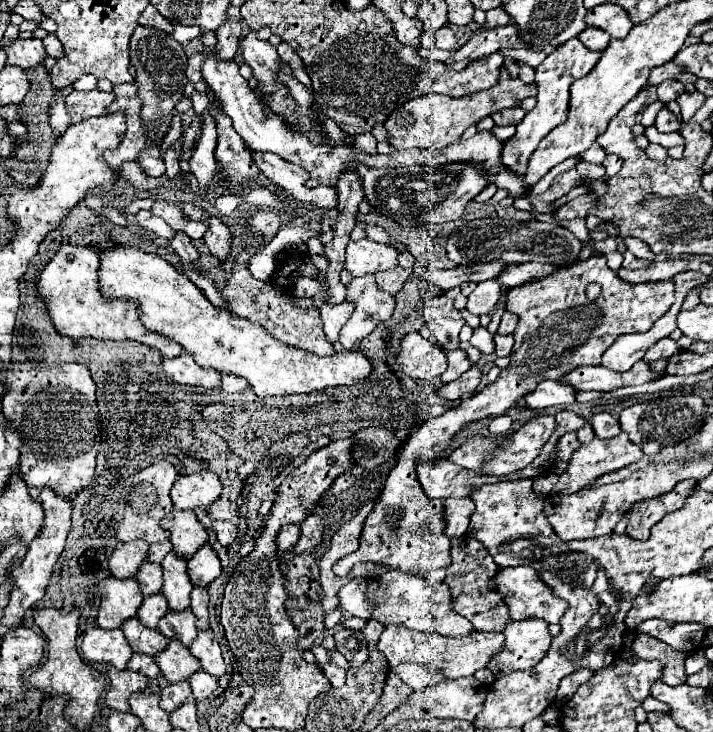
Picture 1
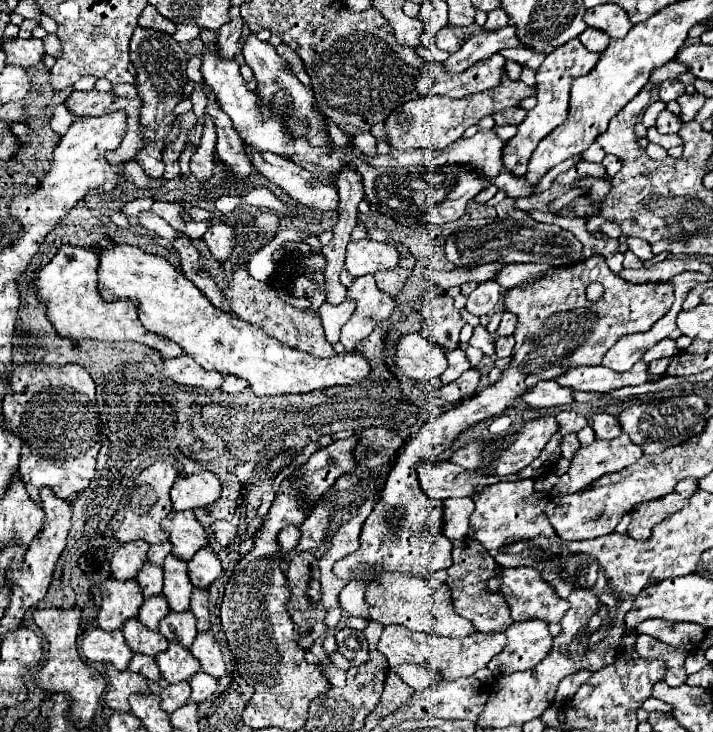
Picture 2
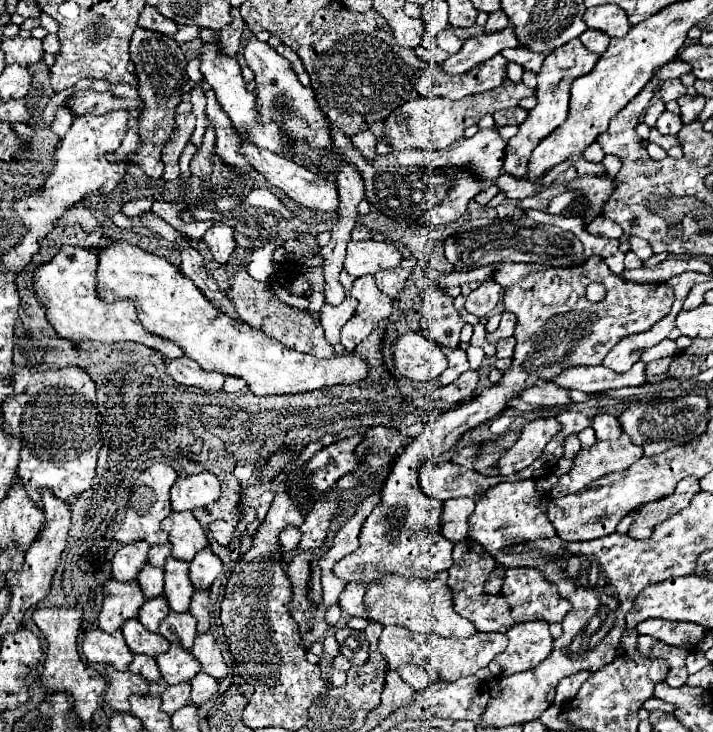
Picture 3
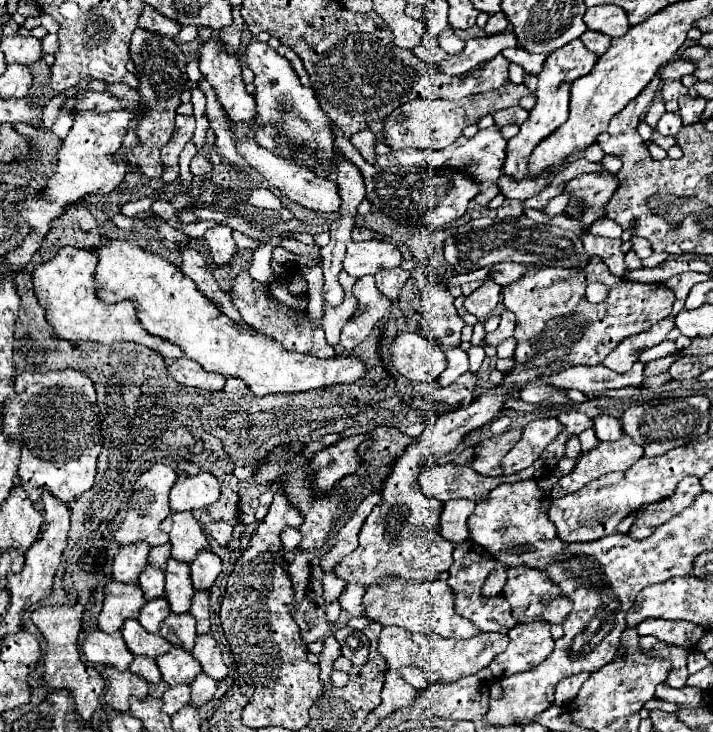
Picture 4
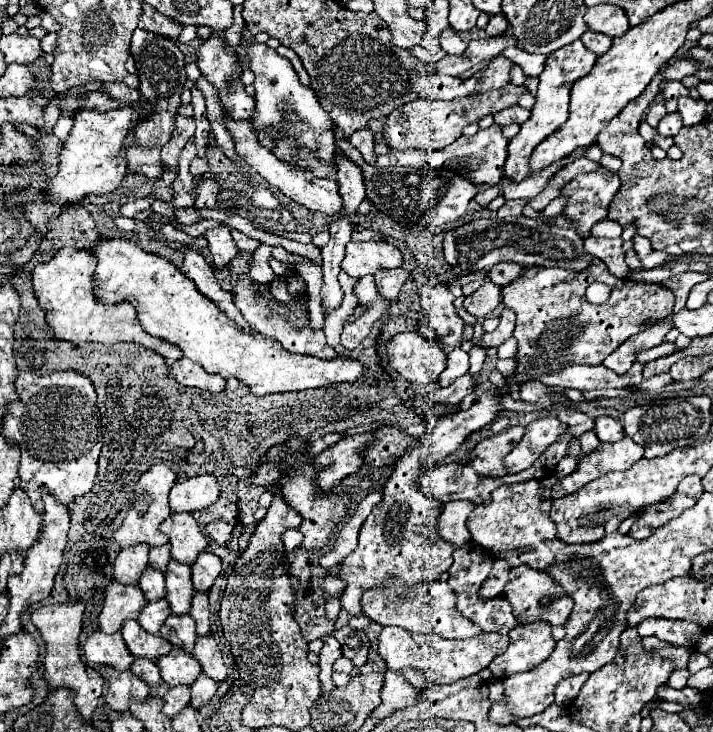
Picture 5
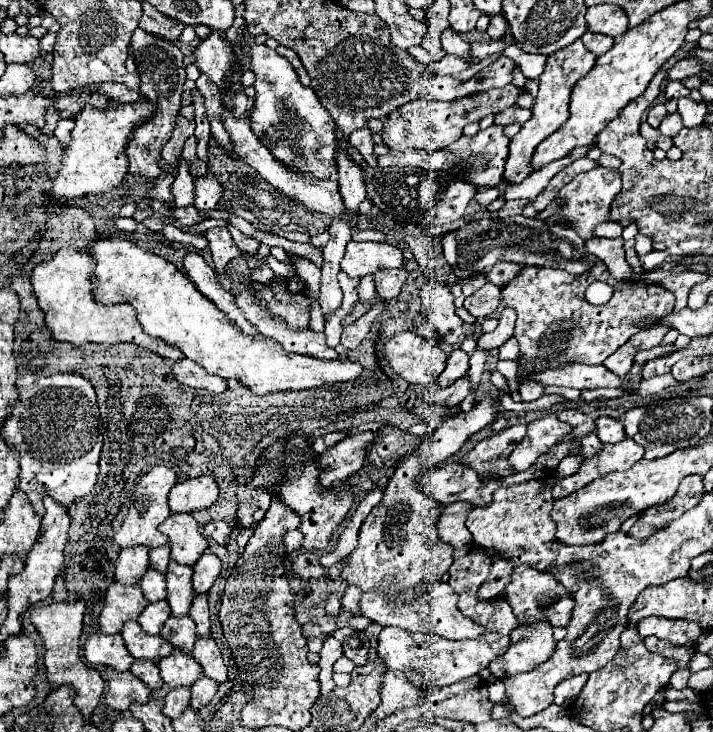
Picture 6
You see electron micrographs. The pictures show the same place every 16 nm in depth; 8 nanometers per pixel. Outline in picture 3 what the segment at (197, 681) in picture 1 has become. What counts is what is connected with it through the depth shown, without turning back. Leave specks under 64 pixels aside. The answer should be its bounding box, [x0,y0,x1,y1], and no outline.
[190,672,218,706]

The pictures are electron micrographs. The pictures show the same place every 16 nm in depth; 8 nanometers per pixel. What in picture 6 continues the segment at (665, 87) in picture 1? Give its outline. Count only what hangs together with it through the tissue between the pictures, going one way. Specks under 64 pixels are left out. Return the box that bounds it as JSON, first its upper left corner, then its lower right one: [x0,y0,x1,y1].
[664,82,690,100]

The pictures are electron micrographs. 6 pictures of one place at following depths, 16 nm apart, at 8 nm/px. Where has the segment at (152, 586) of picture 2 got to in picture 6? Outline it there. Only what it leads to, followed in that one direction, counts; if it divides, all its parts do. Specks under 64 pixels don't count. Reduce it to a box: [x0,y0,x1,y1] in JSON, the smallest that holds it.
[140,568,166,602]

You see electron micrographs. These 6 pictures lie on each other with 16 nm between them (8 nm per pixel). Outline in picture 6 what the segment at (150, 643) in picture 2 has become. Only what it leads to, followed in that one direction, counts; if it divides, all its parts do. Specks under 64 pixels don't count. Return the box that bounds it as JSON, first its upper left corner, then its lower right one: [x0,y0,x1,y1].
[122,622,174,660]

